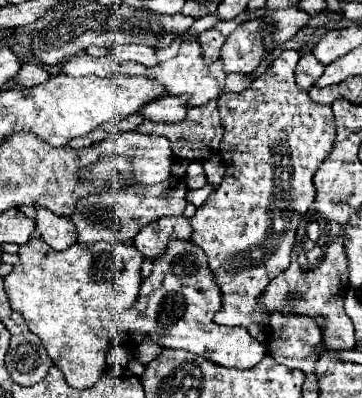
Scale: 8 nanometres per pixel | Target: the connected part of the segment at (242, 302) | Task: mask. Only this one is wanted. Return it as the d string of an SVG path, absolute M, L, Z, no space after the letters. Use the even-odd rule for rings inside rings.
M283 50L271 62L269 70L255 82L251 82L247 90L225 92L217 100L221 122L225 128L219 150L225 164L225 178L191 218L191 240L205 250L207 262L217 276L217 284L223 292L223 310L217 312L213 320L225 326L243 326L259 342L265 342L263 336L269 330L269 320L263 312L265 308L257 304L257 296L279 272L289 266L297 226L303 214L309 210L311 202L315 200L313 174L319 164L323 164L323 158L327 158L331 146L335 144L335 120L331 106L311 102L311 96L295 86L295 66L299 58L299 52ZM255 250L263 254L261 260L251 258Z

